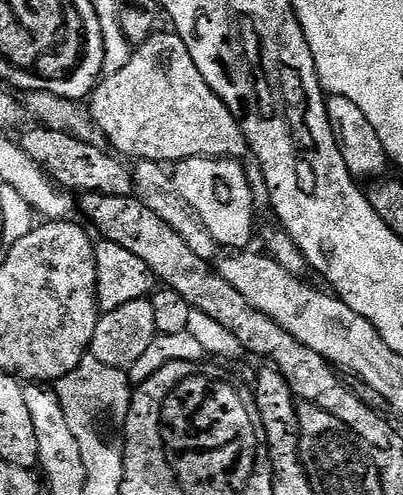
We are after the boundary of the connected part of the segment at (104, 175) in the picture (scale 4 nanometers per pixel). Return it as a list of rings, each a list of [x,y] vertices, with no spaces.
[[[44,125],[33,126],[25,136],[20,136],[19,142],[27,157],[31,157],[31,161],[35,161],[56,186],[69,193],[99,193],[107,197],[134,194],[133,173],[124,158],[110,153],[104,146],[97,147],[96,142],[88,143],[65,131],[52,131]]]

